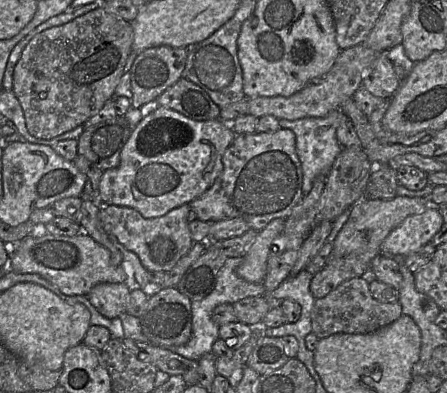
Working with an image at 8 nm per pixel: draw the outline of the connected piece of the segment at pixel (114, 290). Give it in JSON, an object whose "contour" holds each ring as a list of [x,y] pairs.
{"contour":[[[100,283],[87,294],[90,304],[104,317],[114,319],[126,312],[130,290],[126,283]]]}

